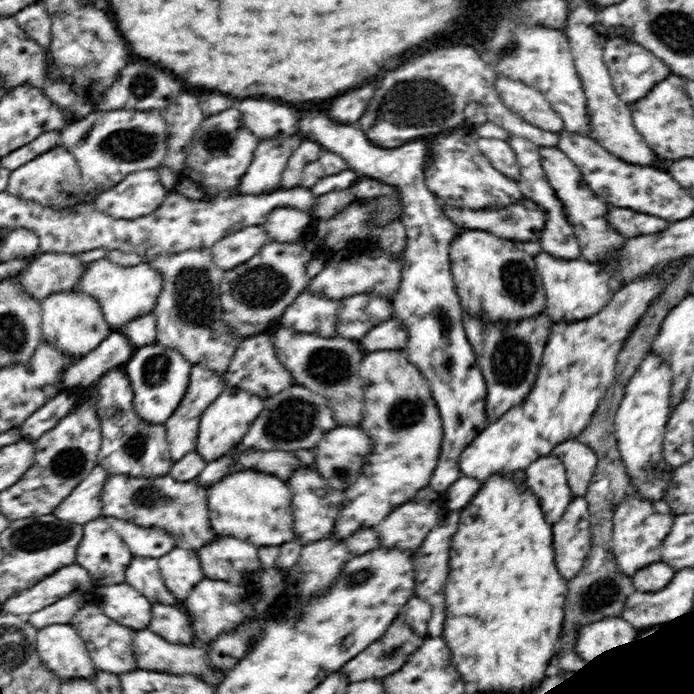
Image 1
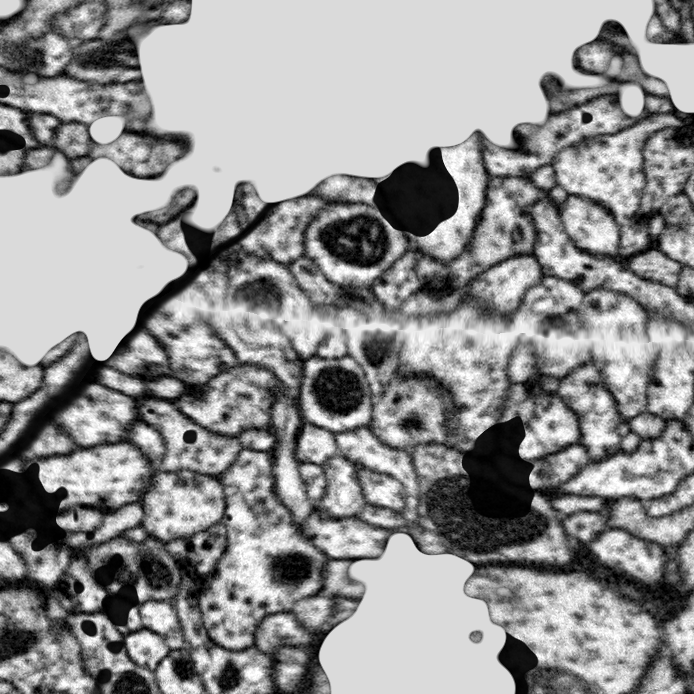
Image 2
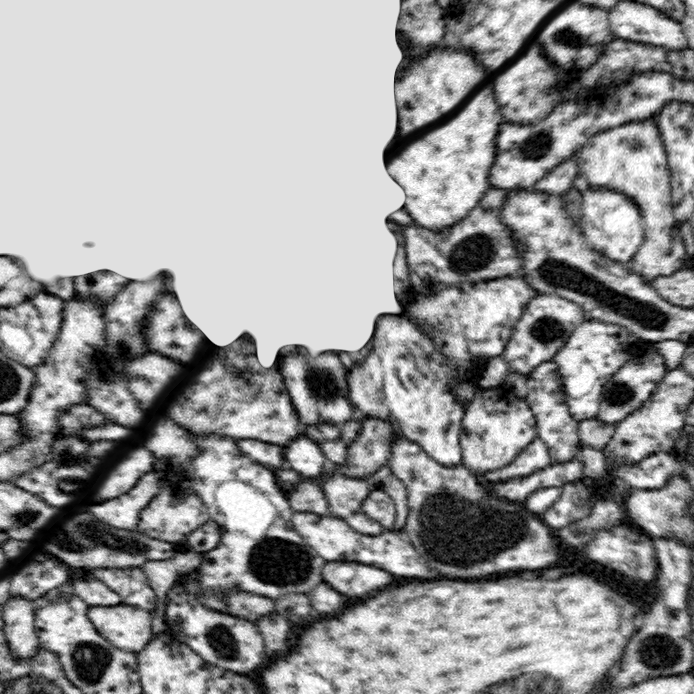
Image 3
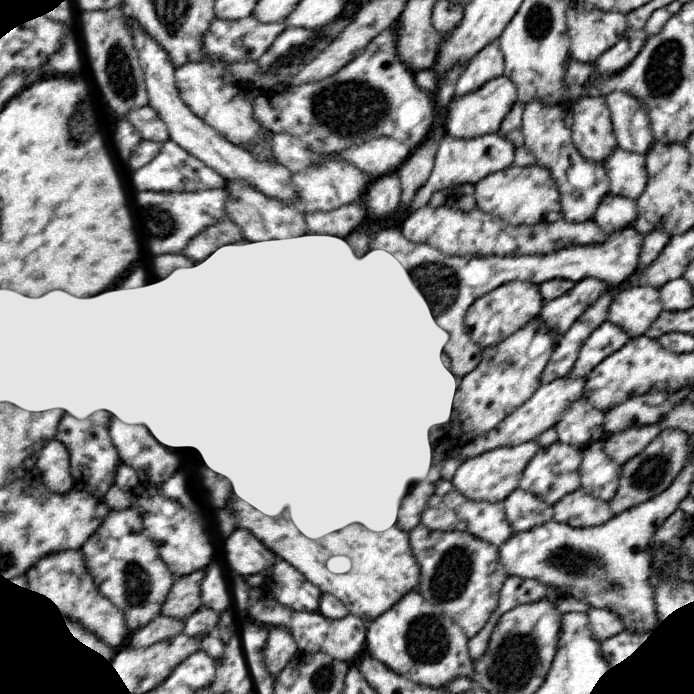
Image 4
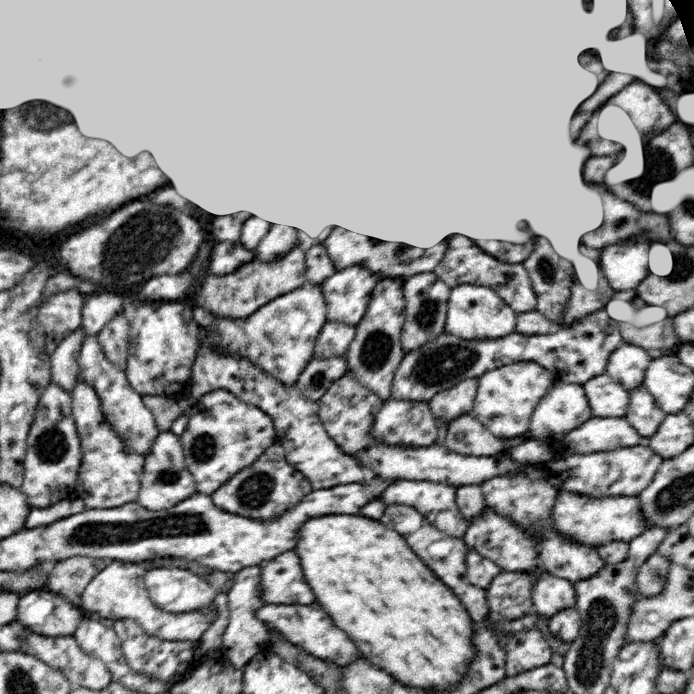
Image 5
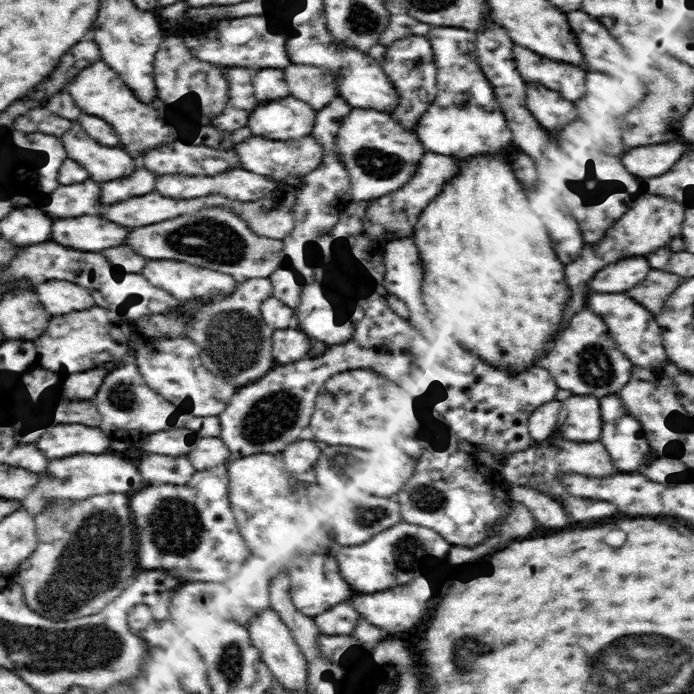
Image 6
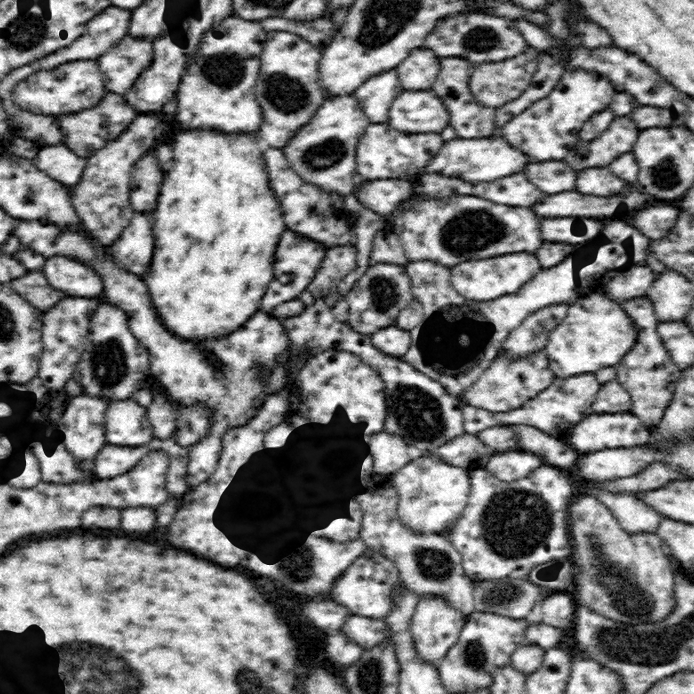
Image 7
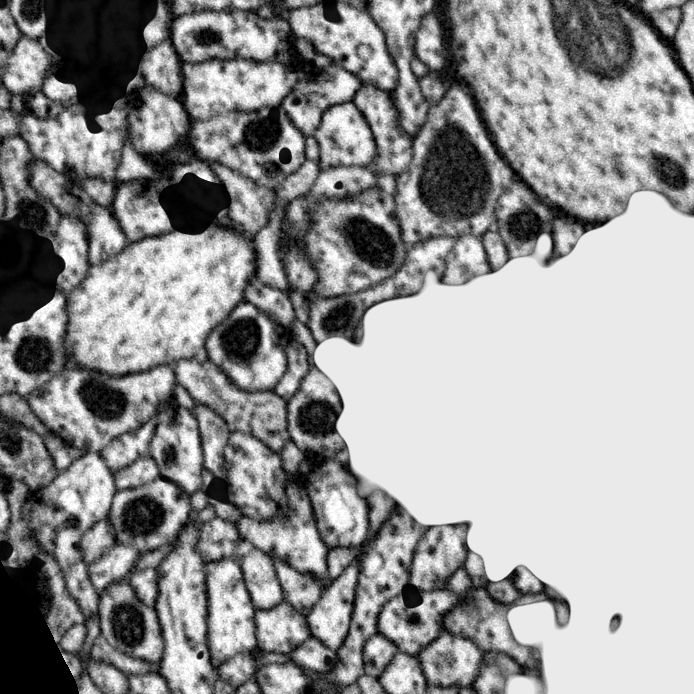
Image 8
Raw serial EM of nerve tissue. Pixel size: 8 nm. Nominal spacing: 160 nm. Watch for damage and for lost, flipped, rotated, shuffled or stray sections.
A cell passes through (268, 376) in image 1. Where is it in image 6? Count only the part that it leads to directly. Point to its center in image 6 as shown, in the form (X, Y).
(321, 314)

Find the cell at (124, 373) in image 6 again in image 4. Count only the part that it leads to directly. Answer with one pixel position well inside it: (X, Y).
(454, 161)

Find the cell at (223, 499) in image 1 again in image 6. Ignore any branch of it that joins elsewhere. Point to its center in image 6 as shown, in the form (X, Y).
(87, 234)

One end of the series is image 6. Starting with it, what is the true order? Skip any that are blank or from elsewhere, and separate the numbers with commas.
6, 7, 4, 8, 2, 3, 5, 1

